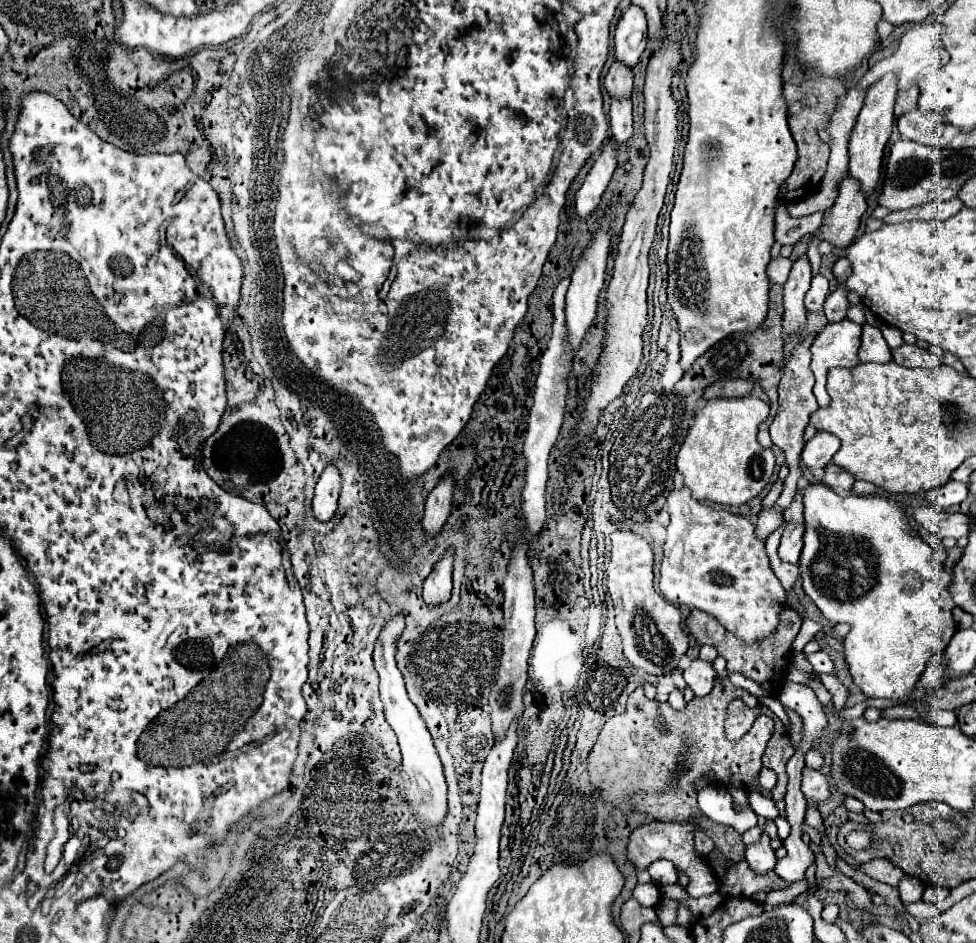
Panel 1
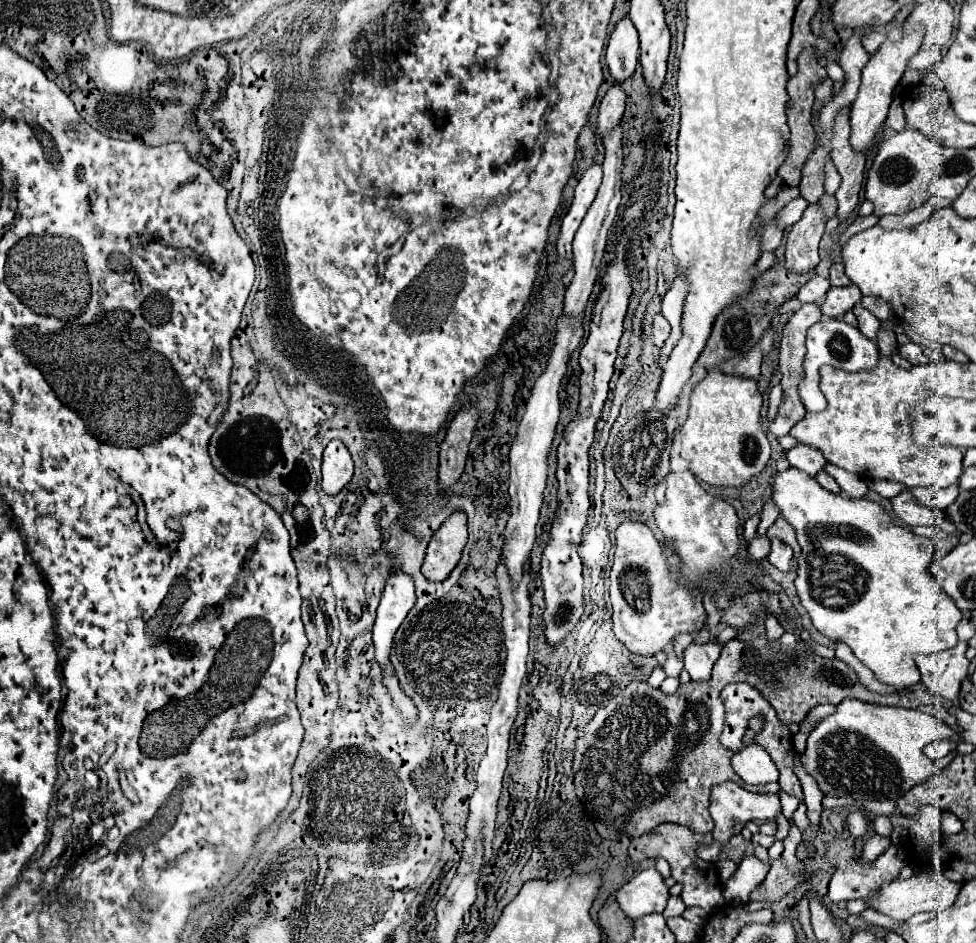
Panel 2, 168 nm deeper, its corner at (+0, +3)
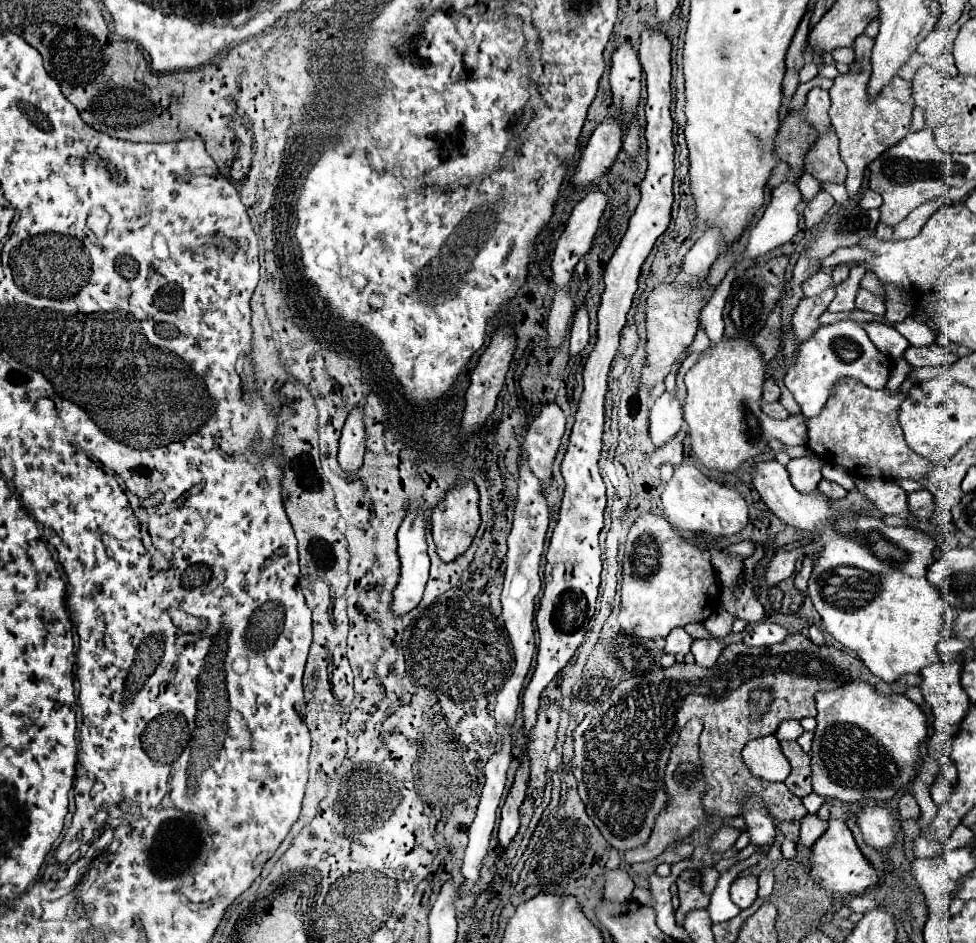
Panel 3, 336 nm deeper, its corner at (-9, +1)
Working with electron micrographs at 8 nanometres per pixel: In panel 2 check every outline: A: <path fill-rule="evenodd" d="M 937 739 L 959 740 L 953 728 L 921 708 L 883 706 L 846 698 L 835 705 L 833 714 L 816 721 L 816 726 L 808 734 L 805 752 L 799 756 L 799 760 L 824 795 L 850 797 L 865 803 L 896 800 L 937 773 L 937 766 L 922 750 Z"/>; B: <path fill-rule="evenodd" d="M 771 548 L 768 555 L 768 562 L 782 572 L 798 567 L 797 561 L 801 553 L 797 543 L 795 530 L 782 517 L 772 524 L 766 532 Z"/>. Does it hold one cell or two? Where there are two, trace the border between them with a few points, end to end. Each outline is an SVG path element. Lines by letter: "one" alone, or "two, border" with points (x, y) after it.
A: one
B: two, border (769, 540), (774, 538), (781, 539), (792, 550), (790, 563), (792, 567)

